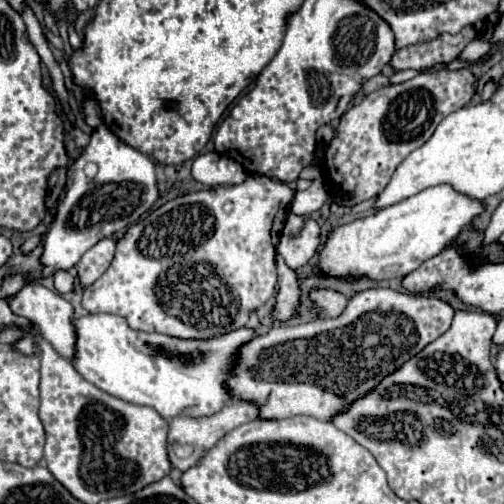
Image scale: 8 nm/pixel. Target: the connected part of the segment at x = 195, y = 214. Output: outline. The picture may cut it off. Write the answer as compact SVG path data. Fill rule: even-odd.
M252 174L252 176L248 176L246 182L242 182L238 186L218 186L218 188L210 188L210 190L184 194L184 196L178 196L178 198L166 202L164 206L150 212L144 220L132 224L126 230L126 236L122 236L118 240L118 248L116 248L114 260L110 264L110 270L106 270L94 284L90 284L84 290L84 300L82 300L84 308L92 314L96 314L96 312L118 314L118 316L126 318L128 326L134 330L172 334L176 338L214 338L216 334L226 334L228 330L238 330L240 326L244 326L248 322L250 312L258 310L264 302L268 302L268 298L276 290L276 278L278 278L278 274L276 274L276 244L280 240L282 224L288 214L288 204L292 202L292 196L294 196L294 190L288 184L260 176L260 174Z

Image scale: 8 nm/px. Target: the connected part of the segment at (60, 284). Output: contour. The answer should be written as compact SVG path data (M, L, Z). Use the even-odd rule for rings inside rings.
M58 270L54 274L54 284L56 284L56 290L60 294L72 292L72 288L74 288L74 276L70 272L66 272L66 270Z

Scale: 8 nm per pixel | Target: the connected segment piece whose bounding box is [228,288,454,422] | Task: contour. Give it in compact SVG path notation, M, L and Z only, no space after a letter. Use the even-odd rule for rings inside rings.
M368 288L348 302L348 308L340 318L316 320L292 328L272 328L268 334L252 338L240 348L240 362L232 370L228 388L236 398L252 398L252 402L260 402L260 418L264 420L306 414L332 422L334 416L346 412L352 402L372 392L388 374L414 358L426 344L442 336L448 330L452 316L454 308L440 298L396 292L392 288Z

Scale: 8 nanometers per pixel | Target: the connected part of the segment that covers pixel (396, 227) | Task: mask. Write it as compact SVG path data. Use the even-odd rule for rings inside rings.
M450 184L426 188L372 216L334 228L320 252L318 268L328 276L366 276L372 280L404 278L422 262L446 250L450 242L456 240L458 234L484 210L486 204L482 200L460 194Z

